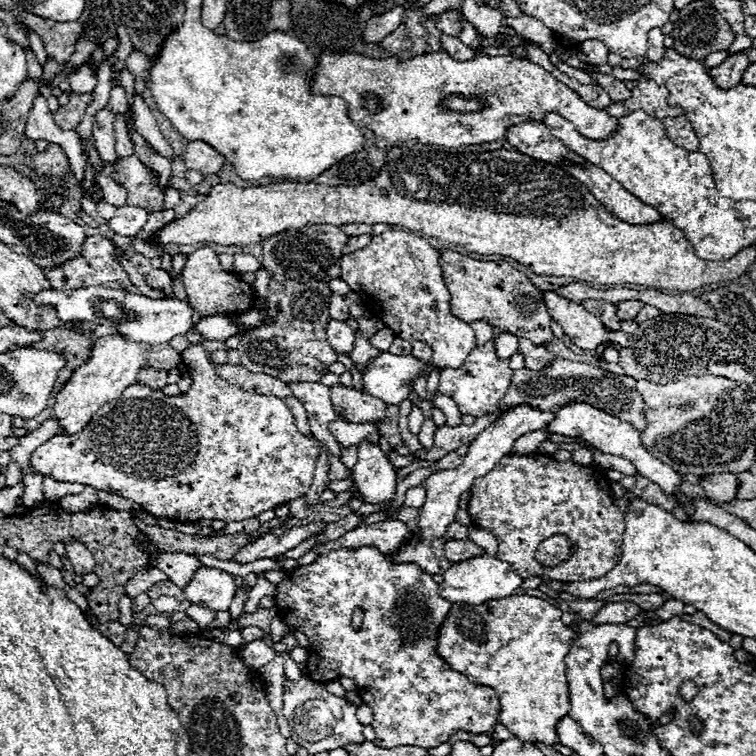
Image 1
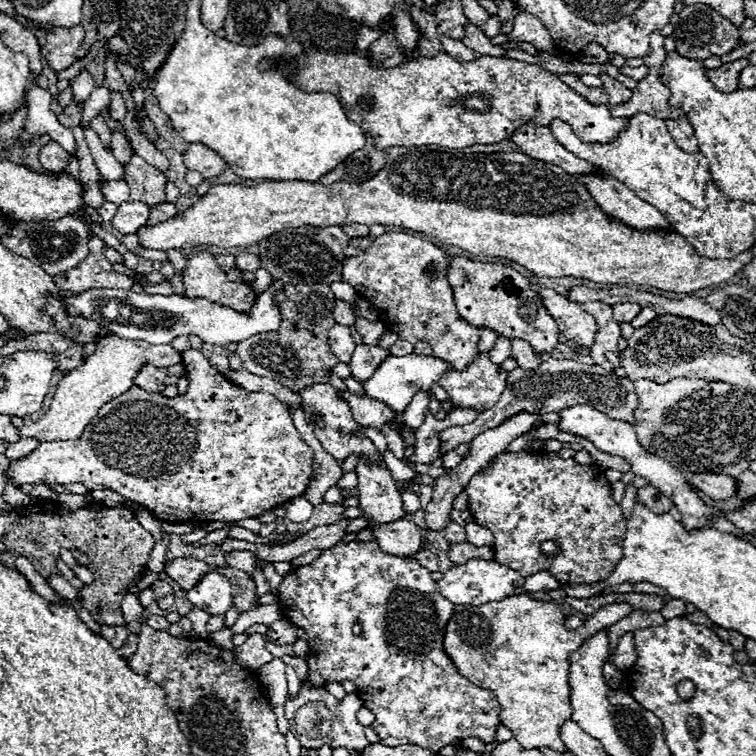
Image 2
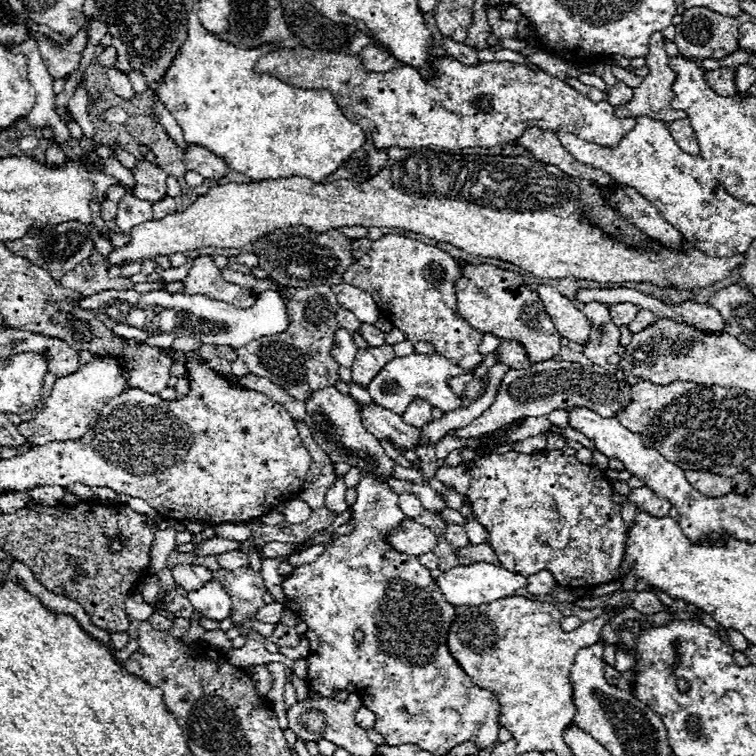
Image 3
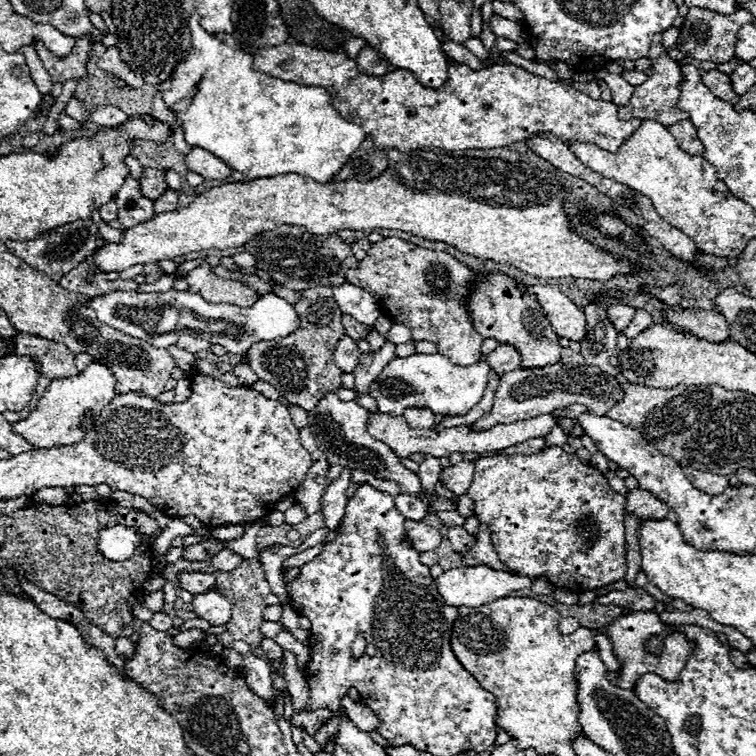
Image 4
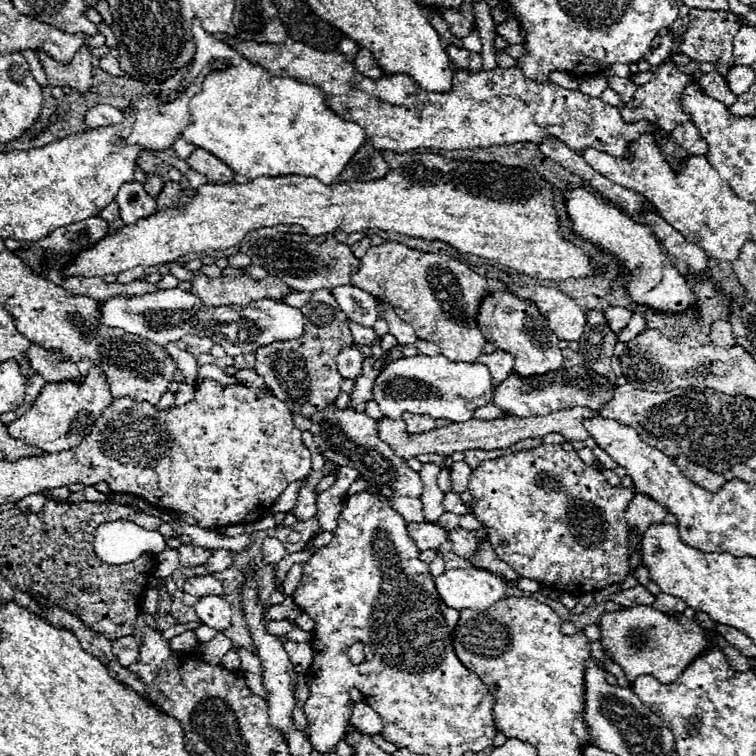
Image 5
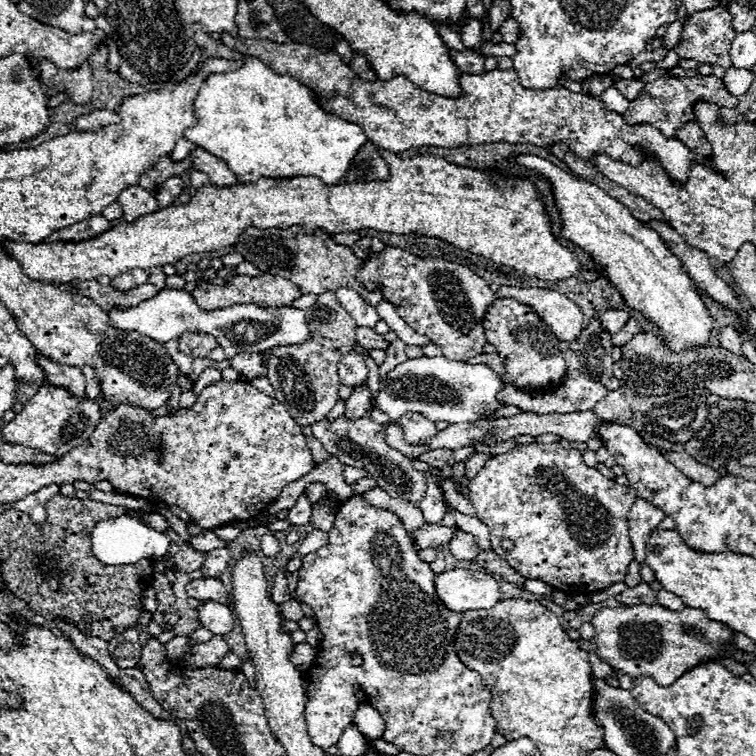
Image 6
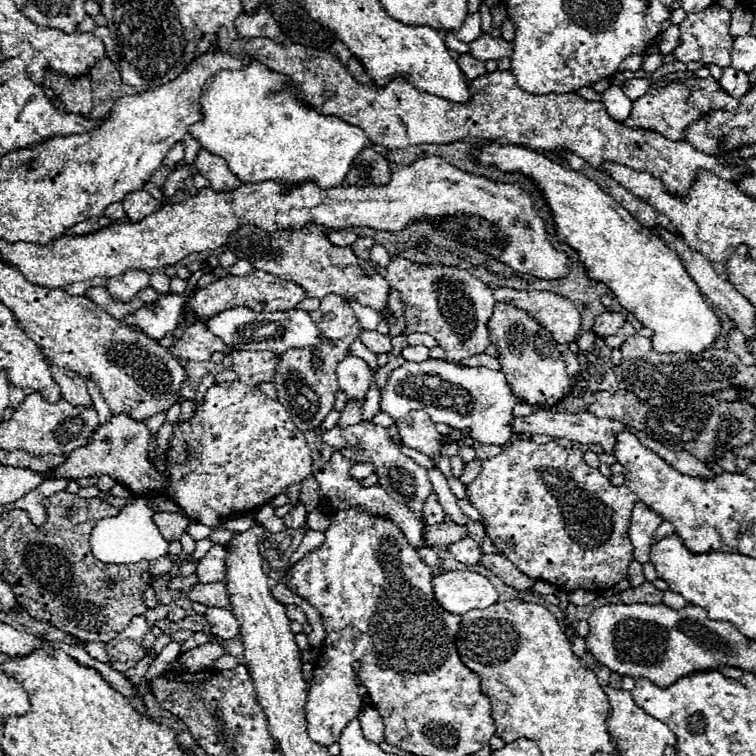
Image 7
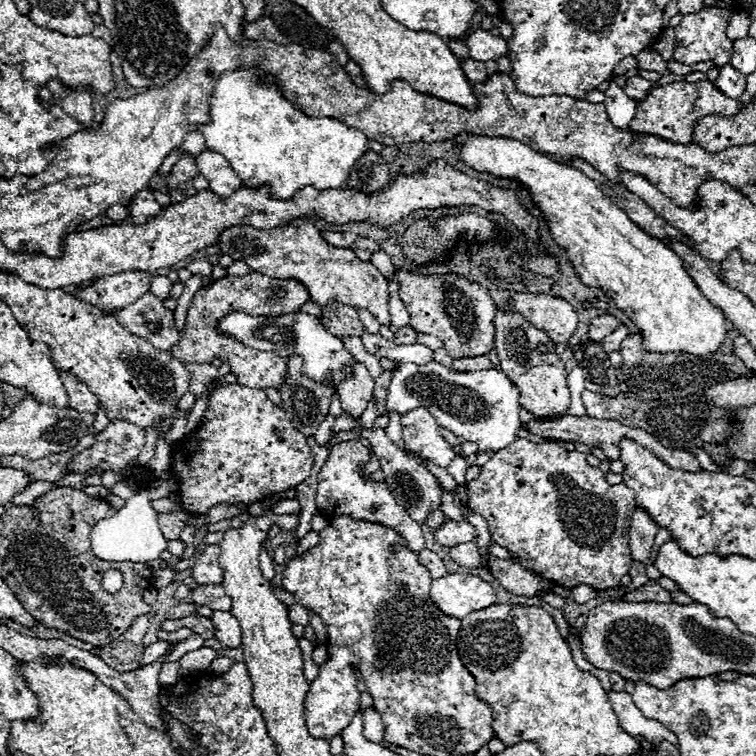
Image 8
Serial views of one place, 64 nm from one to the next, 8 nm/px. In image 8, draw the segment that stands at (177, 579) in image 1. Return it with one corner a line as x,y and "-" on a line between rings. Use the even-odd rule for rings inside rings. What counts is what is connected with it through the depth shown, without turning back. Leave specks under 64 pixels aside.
202,584
192,590
192,602
198,606
206,606
210,610
228,612
232,606
230,596
224,592
222,584

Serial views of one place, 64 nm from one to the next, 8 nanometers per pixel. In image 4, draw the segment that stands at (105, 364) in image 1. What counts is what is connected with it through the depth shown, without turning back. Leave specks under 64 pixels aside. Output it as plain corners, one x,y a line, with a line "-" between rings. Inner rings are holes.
92,362
84,372
62,378
62,380
52,380
44,394
40,396
40,402
36,410
30,412
28,418
12,424
12,432
22,436
28,444
34,448
52,448
52,446
72,446
82,442
86,432
90,430
88,426
94,424
98,418
100,410
114,398
114,376
102,366
100,362

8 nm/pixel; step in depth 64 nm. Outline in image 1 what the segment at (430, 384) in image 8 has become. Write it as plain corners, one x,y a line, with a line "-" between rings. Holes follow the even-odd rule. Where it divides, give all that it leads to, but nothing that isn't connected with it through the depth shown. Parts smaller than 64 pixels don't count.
500,334
494,344
498,358
510,358
518,350
516,346
518,346
518,338
510,336
510,334
-
382,352
376,360
370,362
364,374
364,392
380,398
386,404
400,406
410,396
414,380
424,374
428,378
428,364
414,356
396,356

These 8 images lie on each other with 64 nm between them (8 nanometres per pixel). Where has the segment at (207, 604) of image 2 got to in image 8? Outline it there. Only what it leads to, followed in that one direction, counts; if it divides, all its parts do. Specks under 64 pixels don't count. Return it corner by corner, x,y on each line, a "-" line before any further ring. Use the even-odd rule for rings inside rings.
214,612
212,616
216,628
216,640
224,648
238,648
242,646
242,630
238,620
230,612

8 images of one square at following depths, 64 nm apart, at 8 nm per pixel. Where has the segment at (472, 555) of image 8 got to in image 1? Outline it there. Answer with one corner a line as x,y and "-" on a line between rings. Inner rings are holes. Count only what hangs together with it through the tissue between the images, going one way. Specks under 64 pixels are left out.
452,522
450,528
446,530
444,538
446,538
446,540
466,540
466,538
468,538
468,530
466,530
466,526
462,526
462,524
458,524
458,522

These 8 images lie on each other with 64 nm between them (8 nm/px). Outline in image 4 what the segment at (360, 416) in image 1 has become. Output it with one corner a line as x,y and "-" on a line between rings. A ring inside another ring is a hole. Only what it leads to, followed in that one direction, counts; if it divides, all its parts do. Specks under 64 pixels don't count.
370,414
370,434
374,434
374,438
386,442
400,458
408,458
410,454
432,454
434,458
444,458
450,456
452,452
492,452
492,450
504,450
510,448
518,442
524,442
528,438
538,438
538,436
546,436
554,426
558,426
558,418
554,418
552,414
544,414
544,416
536,416
536,418
528,418
528,420
520,420
520,422
512,422
512,424
496,424
488,430
472,430
472,424
466,426
454,426
454,428
444,428
440,432
434,430
414,430
406,424
406,420
402,416
394,418
390,414

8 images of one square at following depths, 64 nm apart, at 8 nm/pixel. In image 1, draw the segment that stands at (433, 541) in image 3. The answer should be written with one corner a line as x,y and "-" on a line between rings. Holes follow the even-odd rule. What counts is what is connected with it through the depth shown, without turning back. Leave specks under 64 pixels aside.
384,520
384,522
376,522
372,526
358,526
350,532
346,532
336,542
328,542
324,546
314,546
314,552
324,554
334,548
376,546
384,554
394,554
394,552
398,552
398,546
402,546
410,536
412,536
412,530
404,522

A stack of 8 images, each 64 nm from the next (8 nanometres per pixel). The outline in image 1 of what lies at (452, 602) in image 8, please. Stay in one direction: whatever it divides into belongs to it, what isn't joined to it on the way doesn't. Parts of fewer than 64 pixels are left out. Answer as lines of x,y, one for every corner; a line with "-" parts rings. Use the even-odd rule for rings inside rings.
478,556
470,558
466,562
452,564
448,572
444,572
444,580
438,584
440,586
440,596
450,600
450,602
466,602
466,604
482,604
488,600
500,600
506,596
512,596
516,588
524,580
514,572
514,568
508,562
502,562
494,556

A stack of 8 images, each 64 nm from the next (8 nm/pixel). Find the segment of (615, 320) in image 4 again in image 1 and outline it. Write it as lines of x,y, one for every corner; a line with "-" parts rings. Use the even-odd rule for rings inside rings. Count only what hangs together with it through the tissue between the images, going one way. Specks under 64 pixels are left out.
626,300
626,302
620,302
620,304
616,304
616,308
618,308
616,316
618,316
620,320
632,320
632,318
636,318
636,314
640,312
642,306
644,306
644,304
638,302
638,300

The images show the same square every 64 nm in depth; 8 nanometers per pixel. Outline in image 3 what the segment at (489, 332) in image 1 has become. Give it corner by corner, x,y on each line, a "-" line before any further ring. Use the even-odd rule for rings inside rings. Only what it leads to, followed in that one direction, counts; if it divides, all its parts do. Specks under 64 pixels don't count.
484,334
484,340
480,342
480,352
486,356
486,354
494,352
500,344
502,344
502,340
500,340
498,336
494,336
494,334

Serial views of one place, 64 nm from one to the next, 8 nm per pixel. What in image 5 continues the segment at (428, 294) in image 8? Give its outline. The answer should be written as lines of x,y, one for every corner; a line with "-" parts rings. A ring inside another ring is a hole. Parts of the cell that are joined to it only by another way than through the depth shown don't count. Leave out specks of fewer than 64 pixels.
384,242
382,246
368,248
366,256
360,258
360,268
356,274
352,274
352,284
358,286
360,290
370,292
380,302
392,304
394,312
414,328
416,336
420,340
434,342
446,358
454,362
474,362
474,358
482,354
482,346
486,340
478,328
478,308
480,300
490,294
490,288
486,278
472,272
466,264
442,254
426,254
410,250
400,242

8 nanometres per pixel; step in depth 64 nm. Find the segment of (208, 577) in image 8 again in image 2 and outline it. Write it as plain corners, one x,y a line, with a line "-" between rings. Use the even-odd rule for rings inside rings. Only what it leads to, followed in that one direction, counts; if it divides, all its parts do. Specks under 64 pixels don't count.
234,550
234,552
228,552
224,556
224,566
228,568
238,568
238,570
246,570
246,572
252,572
254,568
254,552
248,552
248,550

